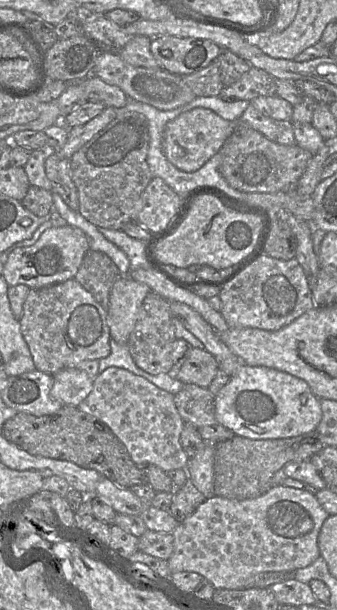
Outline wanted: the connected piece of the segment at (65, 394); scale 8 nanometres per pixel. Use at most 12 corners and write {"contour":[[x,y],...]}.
{"contour":[[79,368],[53,375],[50,396],[78,406],[94,378]]}

